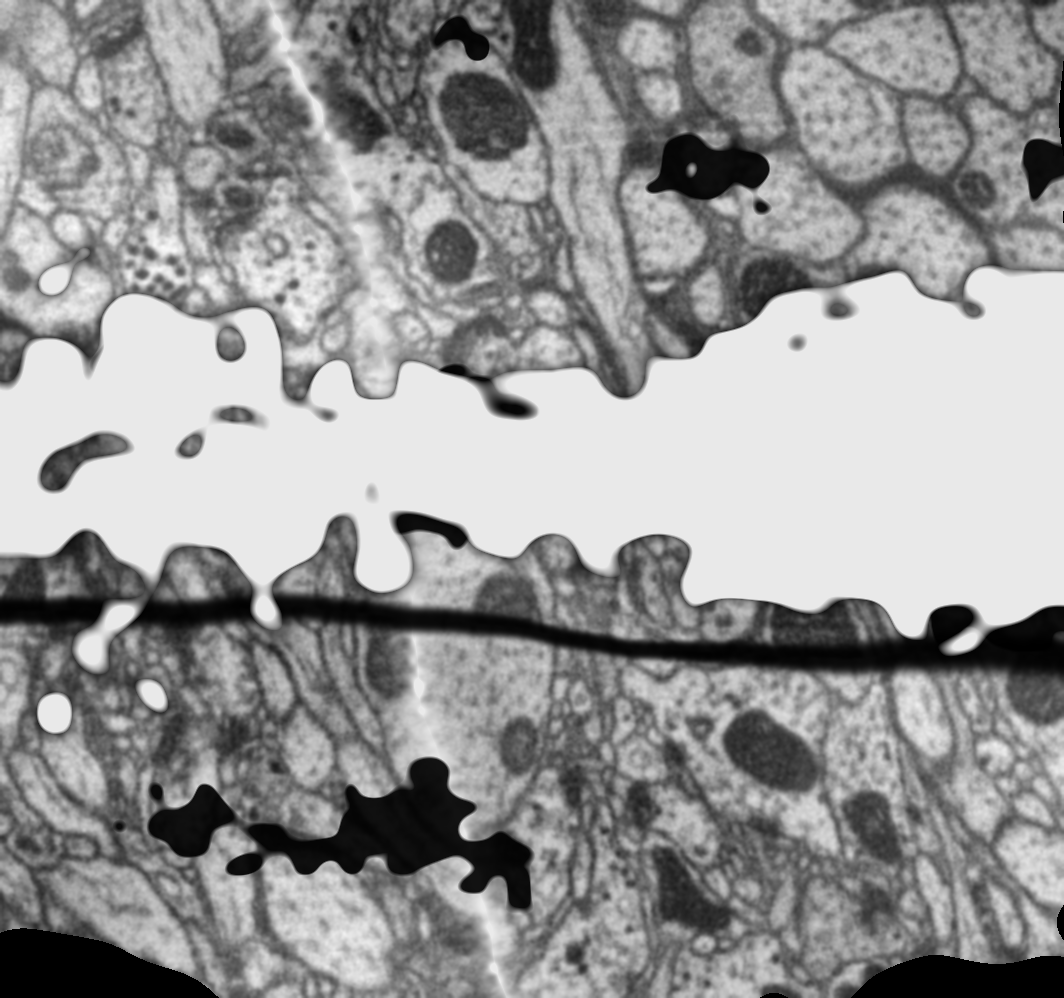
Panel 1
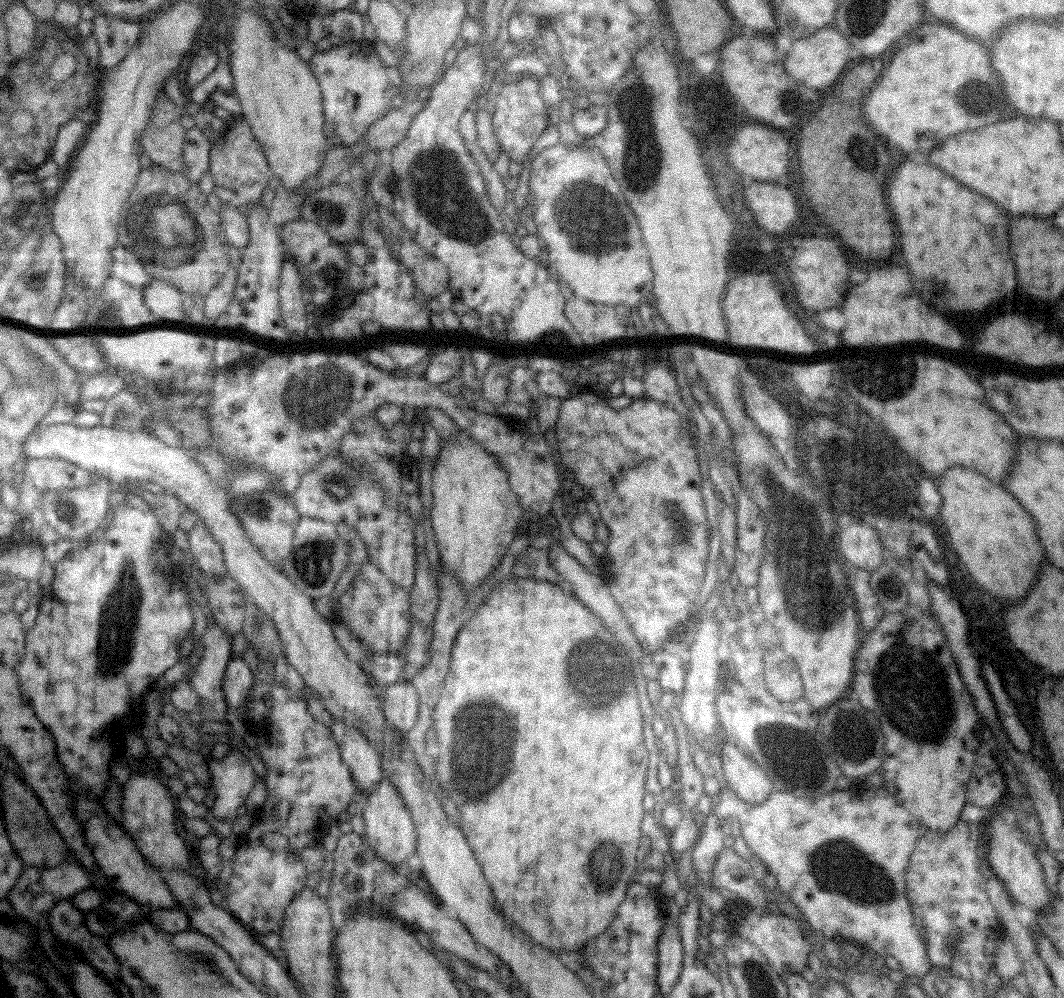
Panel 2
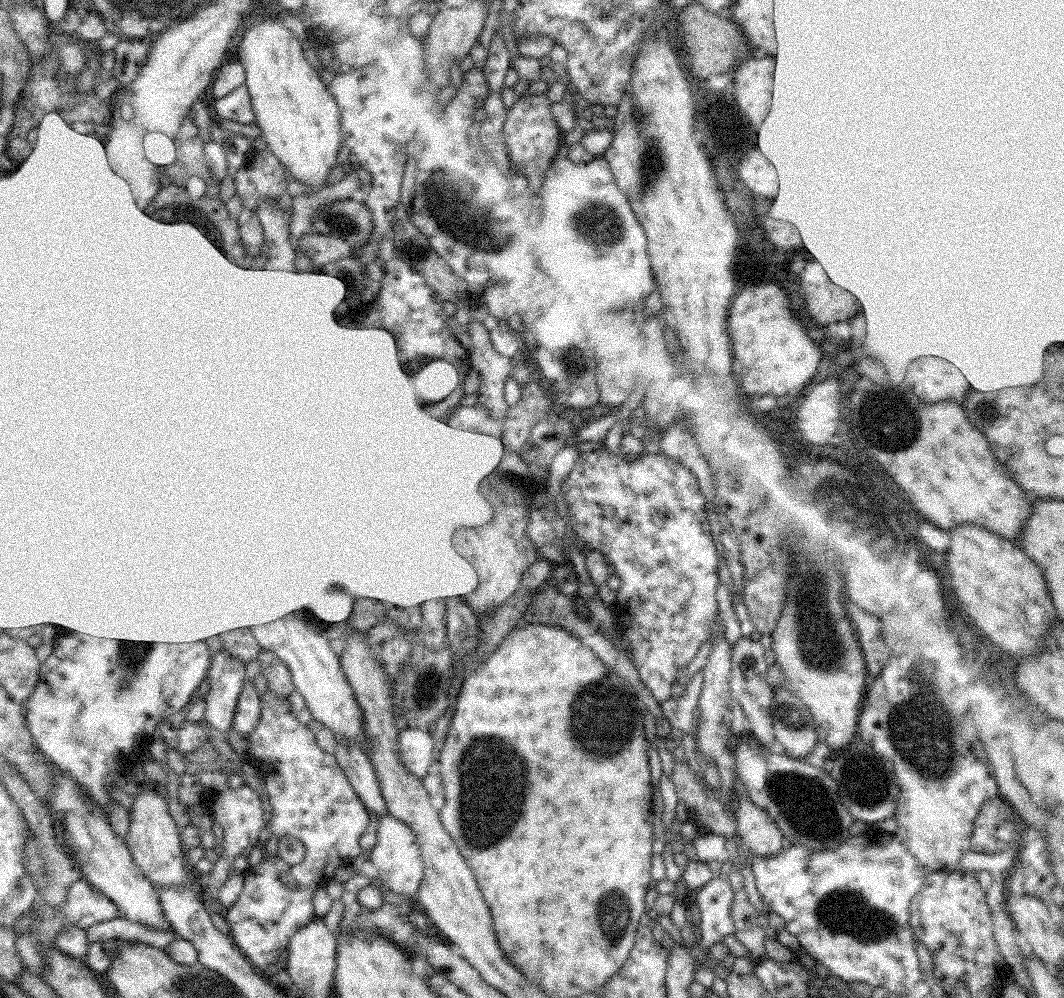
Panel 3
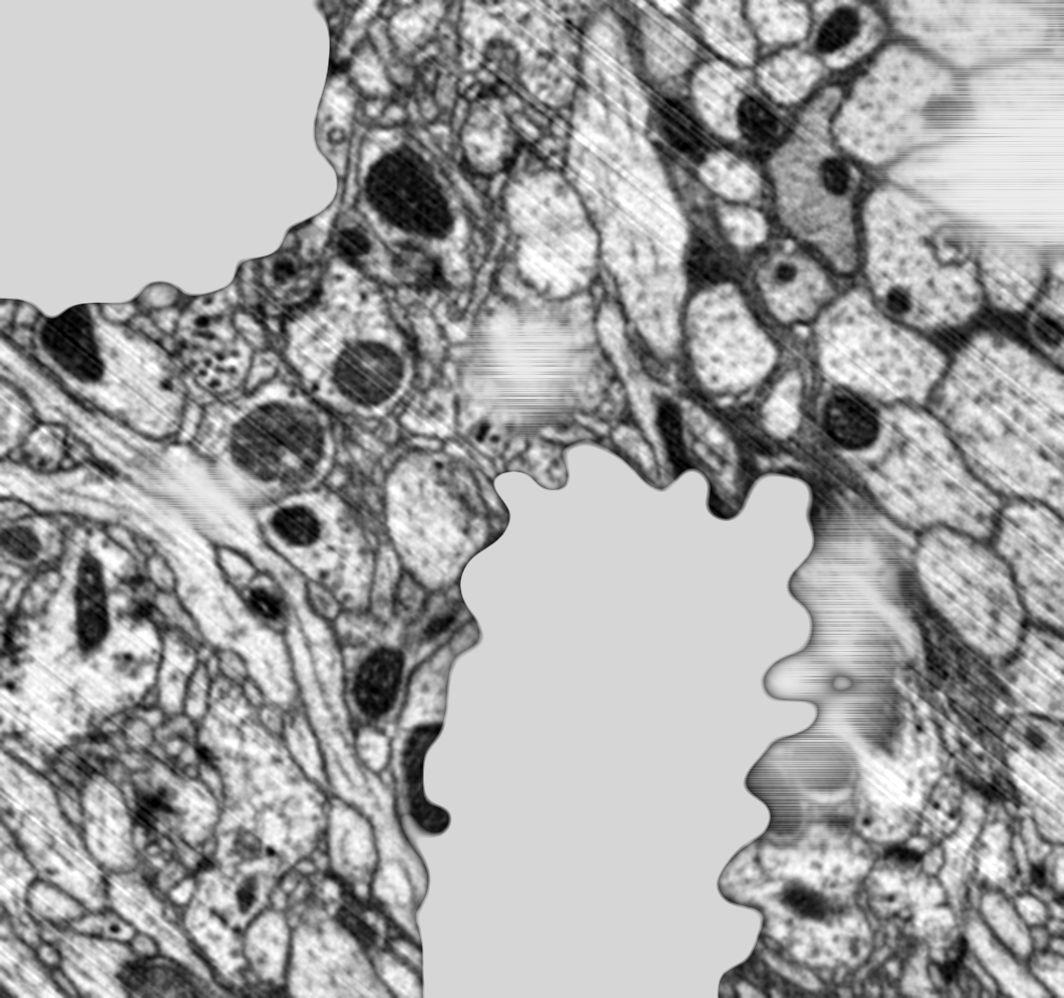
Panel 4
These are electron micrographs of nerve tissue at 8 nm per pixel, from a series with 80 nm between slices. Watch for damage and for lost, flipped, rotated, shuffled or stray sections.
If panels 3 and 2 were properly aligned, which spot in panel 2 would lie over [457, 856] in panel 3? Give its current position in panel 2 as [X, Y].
[448, 814]

